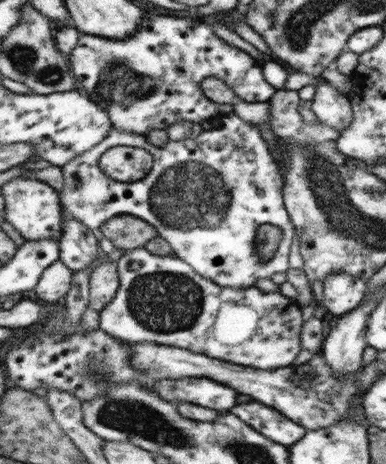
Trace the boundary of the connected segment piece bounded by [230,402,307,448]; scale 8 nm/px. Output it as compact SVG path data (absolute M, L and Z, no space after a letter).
M260 402L238 404L230 412L234 412L240 420L244 420L248 426L252 426L256 432L260 432L268 440L286 448L302 439L307 431L284 414L276 412L276 410L272 412L268 406L264 406Z

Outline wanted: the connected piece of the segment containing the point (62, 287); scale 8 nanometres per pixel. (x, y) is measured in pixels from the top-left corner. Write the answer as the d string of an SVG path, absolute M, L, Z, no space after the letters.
M58 260L44 269L40 280L30 294L44 305L57 306L60 298L70 290L72 269Z

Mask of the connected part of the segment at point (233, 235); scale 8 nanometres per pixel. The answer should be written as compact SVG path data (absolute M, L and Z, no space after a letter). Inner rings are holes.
M234 112L224 115L220 125L214 125L213 129L204 130L200 132L200 135L196 137L188 137L182 140L169 140L168 143L164 145L153 145L148 142L148 139L144 135L132 133L130 131L122 131L122 129L116 129L116 127L110 127L110 133L106 135L106 138L102 139L98 145L90 148L89 154L78 155L74 160L68 161L68 164L61 168L64 180L64 189L59 191L60 205L62 207L62 212L67 212L71 218L82 222L84 226L88 227L90 230L101 228L104 222L110 220L114 216L120 214L132 215L144 220L146 223L150 223L156 230L157 235L164 238L168 245L173 251L172 255L180 258L186 264L189 264L194 271L196 271L200 276L211 280L212 282L222 286L222 287L232 287L232 288L244 288L256 286L256 281L258 278L270 278L272 274L276 272L286 272L290 265L288 264L288 258L290 258L290 251L292 248L292 240L295 236L295 226L290 221L290 216L285 210L283 204L283 177L278 168L278 165L272 155L270 150L268 150L268 144L260 135L258 126L252 125L244 121L244 119L238 117ZM119 146L131 146L136 148L143 148L148 152L152 153L153 165L150 173L140 181L133 181L132 183L120 183L110 178L107 178L104 173L100 171L99 168L99 155L101 152L108 150L112 147ZM262 224L272 224L272 226L278 226L282 231L282 241L278 244L278 250L274 257L270 260L264 259L261 253L258 252L256 246L256 236L258 236L258 229Z

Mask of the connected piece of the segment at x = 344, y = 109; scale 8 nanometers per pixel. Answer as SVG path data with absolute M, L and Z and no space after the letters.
M321 74L317 77L322 81L316 82L316 94L308 103L308 107L322 123L328 123L330 127L342 132L352 121L353 112L349 97L340 95L338 89Z

